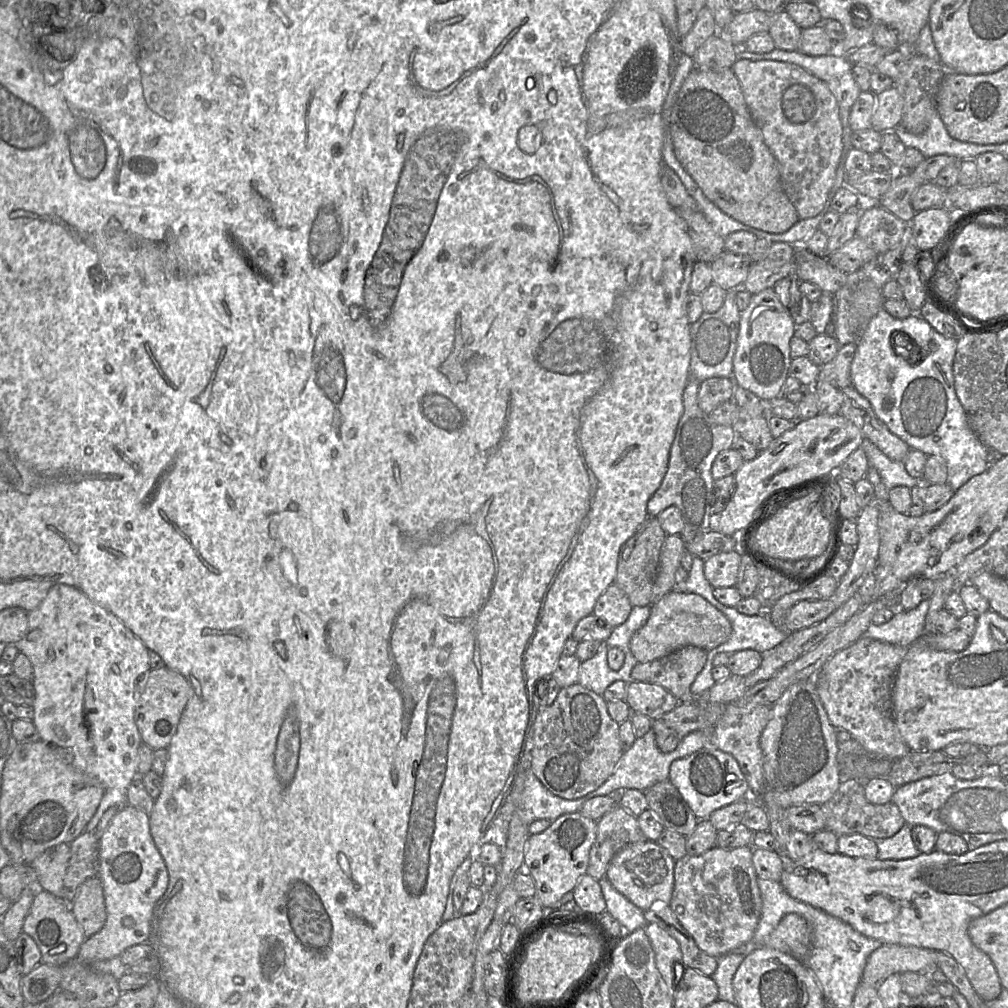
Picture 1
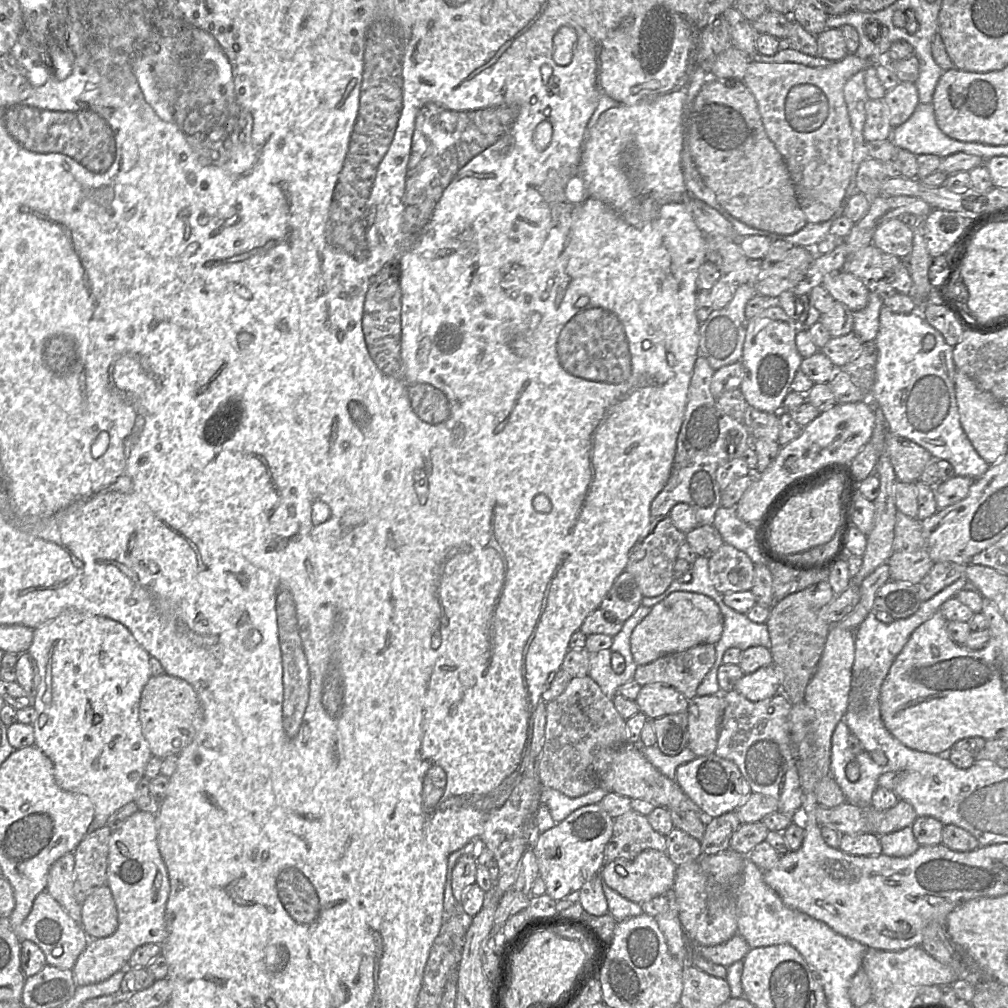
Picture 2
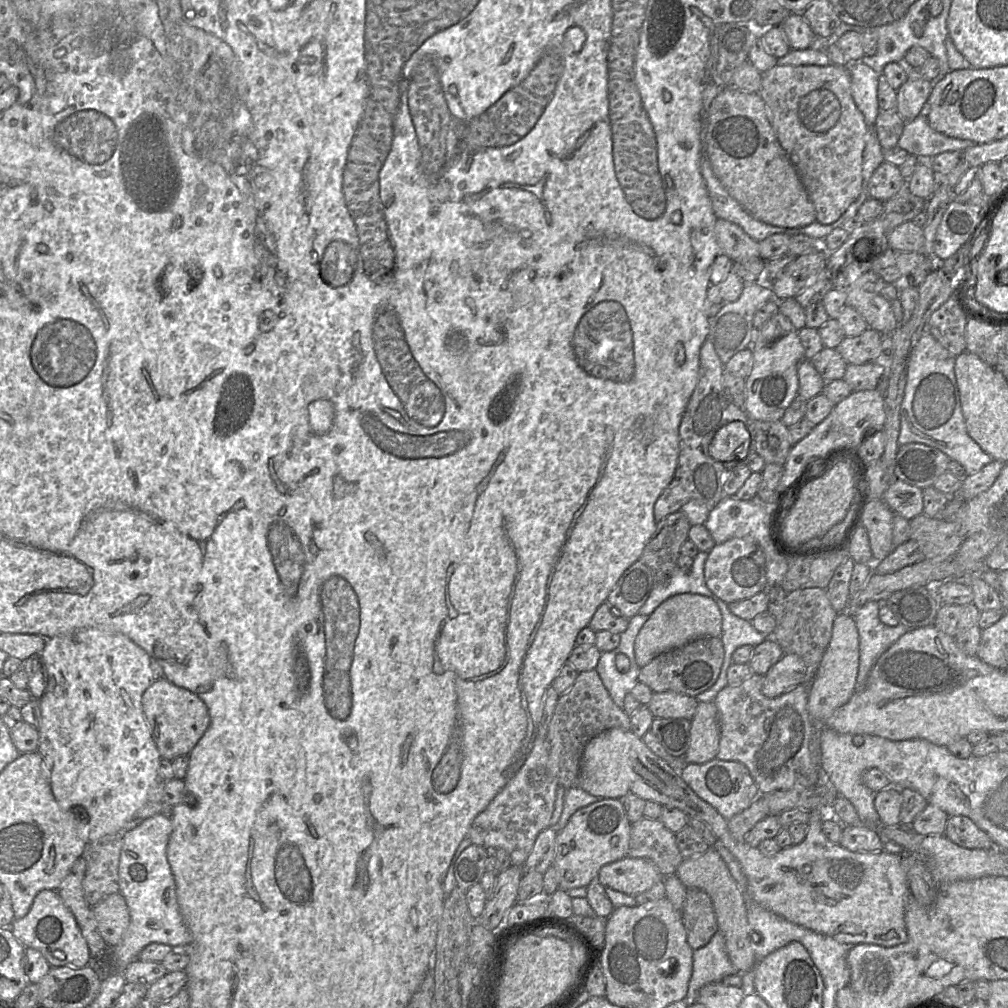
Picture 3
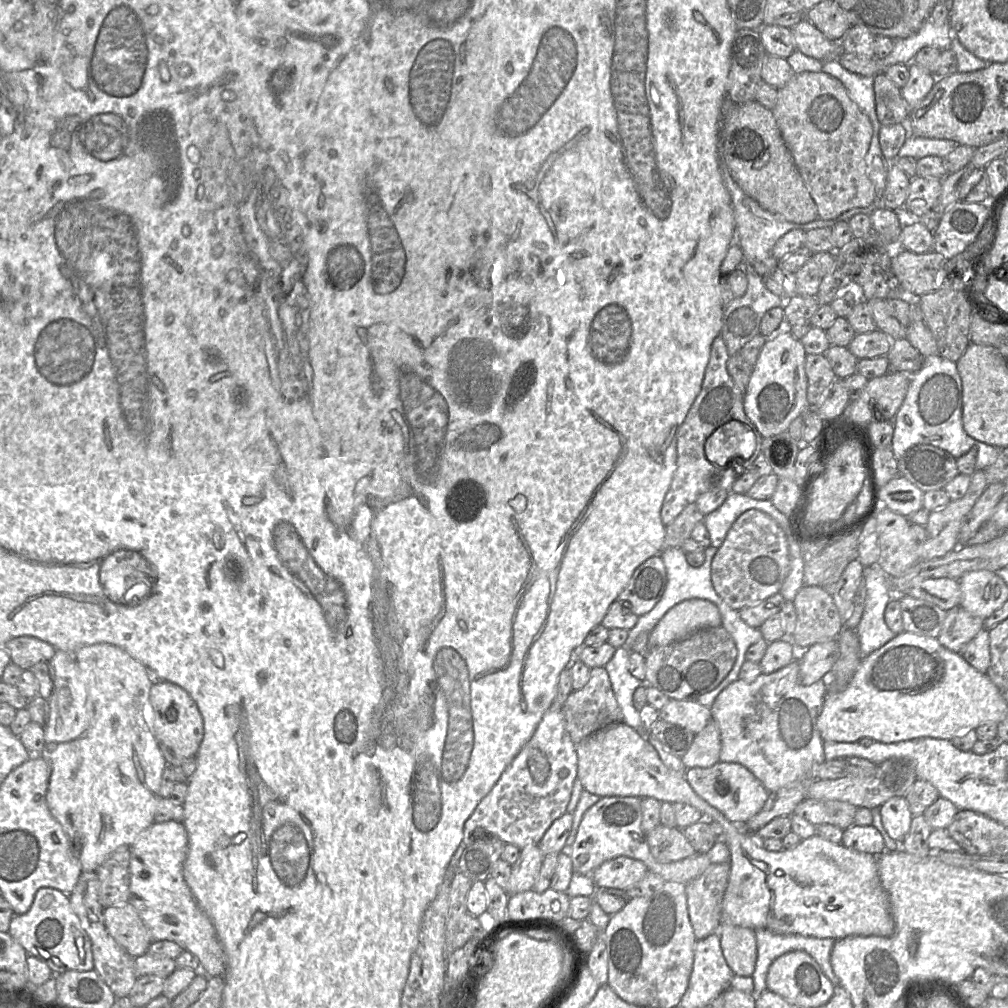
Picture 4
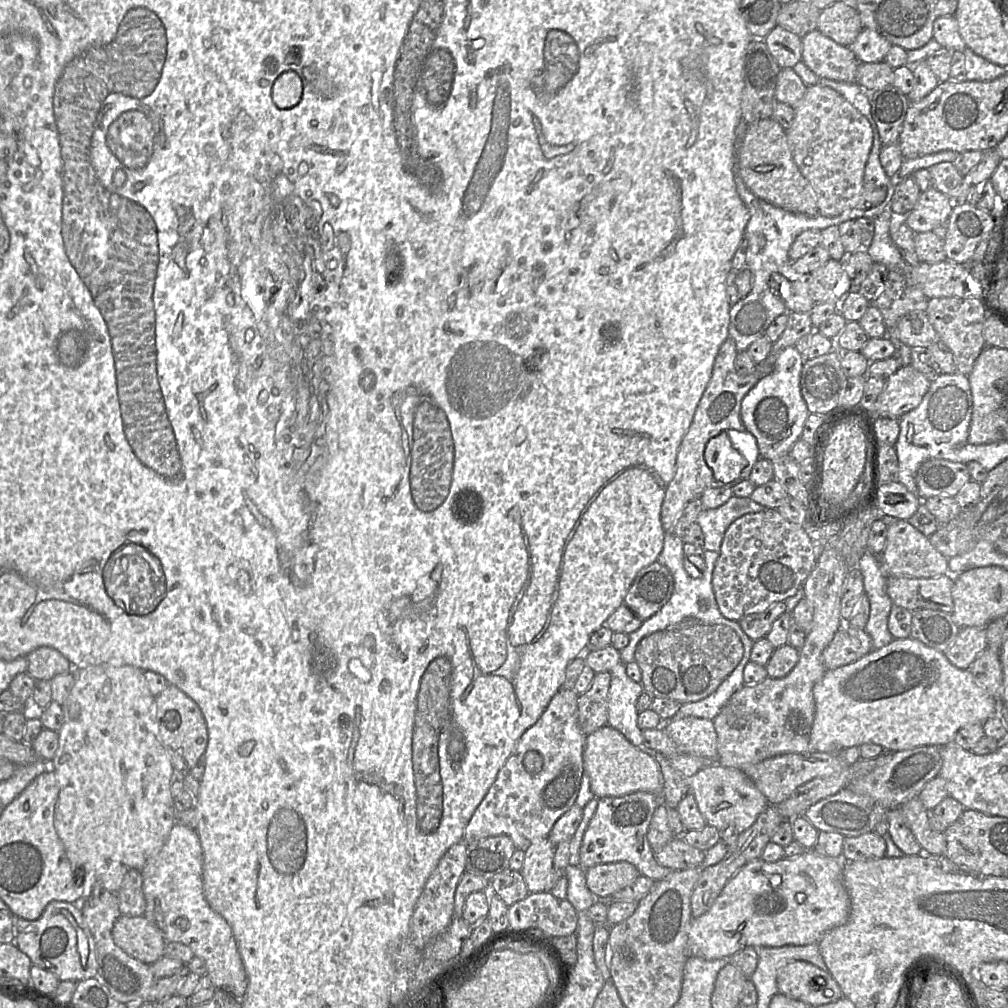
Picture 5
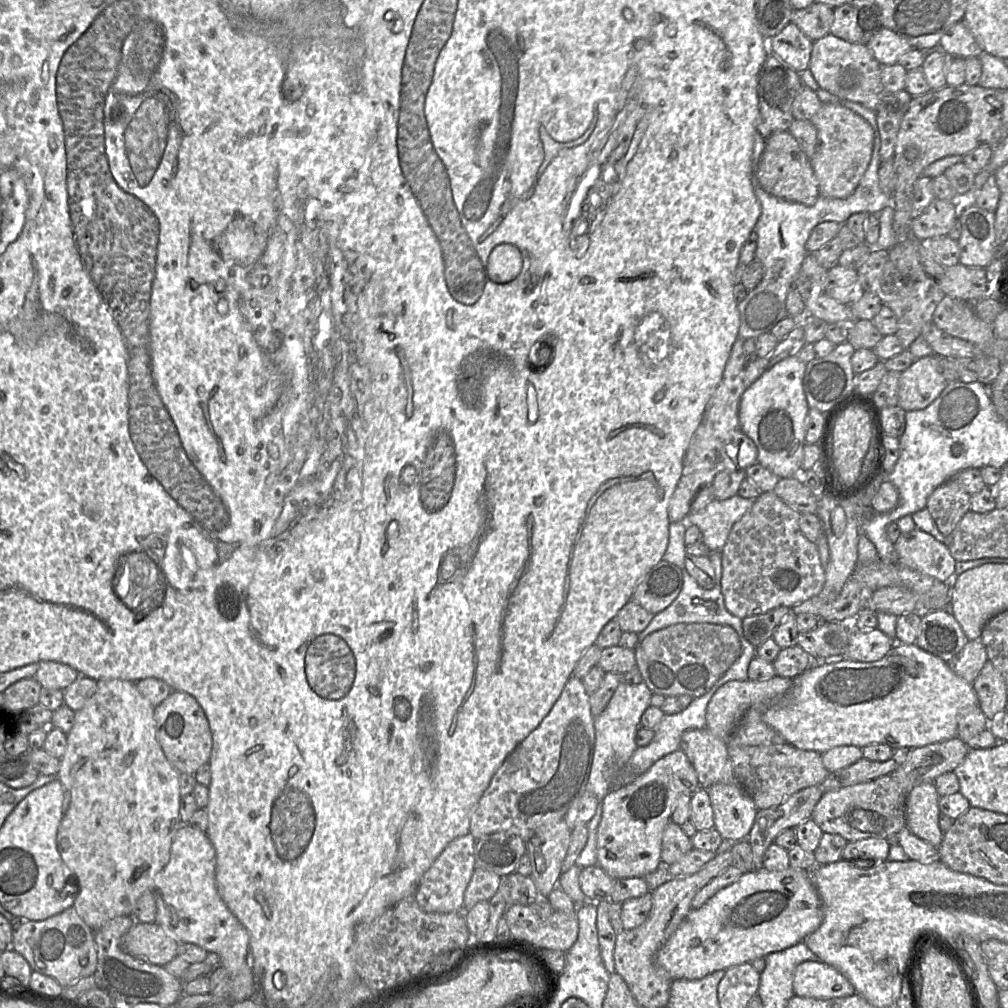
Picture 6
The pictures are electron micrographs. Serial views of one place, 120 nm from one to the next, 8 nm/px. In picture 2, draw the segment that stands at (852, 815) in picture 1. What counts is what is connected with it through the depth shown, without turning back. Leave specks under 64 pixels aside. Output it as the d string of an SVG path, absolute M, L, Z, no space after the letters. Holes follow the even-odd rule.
M902 799L887 810L876 810L872 805L861 809L869 827L868 833L877 836L911 826L918 817L912 805Z

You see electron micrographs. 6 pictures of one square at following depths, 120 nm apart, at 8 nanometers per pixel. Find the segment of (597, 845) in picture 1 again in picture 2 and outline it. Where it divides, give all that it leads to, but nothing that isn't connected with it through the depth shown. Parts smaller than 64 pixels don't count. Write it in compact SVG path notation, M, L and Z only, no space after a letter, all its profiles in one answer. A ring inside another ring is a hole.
M630 810L614 818L612 836L604 849L604 865L617 858L635 858L646 849L666 852L666 838L651 827L646 816Z

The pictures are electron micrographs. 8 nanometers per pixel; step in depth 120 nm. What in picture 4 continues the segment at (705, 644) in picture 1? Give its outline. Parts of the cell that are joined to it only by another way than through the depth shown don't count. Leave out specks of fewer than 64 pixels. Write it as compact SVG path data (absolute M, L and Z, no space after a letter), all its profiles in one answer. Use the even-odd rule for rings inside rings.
M704 599L684 600L672 607L648 636L648 649L684 640L698 630L722 625L715 604Z

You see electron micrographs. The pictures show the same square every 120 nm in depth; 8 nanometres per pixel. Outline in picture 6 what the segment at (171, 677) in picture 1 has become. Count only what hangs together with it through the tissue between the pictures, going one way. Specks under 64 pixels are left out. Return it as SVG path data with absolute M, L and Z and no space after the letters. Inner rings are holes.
M172 691L161 704L154 708L154 720L157 740L163 753L179 773L194 775L202 765L209 762L212 751L212 733L203 709L192 695L184 691Z

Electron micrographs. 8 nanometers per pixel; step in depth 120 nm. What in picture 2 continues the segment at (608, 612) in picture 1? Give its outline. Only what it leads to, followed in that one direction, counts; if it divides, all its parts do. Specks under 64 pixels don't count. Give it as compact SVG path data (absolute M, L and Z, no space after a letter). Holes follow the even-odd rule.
M624 570L615 579L599 608L613 613L619 621L625 622L641 605L642 598L634 576Z

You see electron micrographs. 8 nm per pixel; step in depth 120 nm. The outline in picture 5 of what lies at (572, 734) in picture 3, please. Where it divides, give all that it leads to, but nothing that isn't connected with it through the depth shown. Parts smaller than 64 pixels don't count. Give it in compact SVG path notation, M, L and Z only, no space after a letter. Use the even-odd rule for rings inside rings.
M596 673L590 688L578 696L578 725L584 735L607 726L611 676Z

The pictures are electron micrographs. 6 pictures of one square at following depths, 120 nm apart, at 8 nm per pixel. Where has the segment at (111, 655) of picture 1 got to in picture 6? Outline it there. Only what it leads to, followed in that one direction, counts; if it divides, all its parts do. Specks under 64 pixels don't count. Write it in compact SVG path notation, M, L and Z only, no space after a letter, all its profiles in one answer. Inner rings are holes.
M120 679L98 680L95 693L81 709L75 711L74 725L67 734L67 749L60 759L60 768L56 776L64 788L64 815L57 832L57 848L66 868L77 877L80 883L80 889L76 890L76 882L73 880L75 894L73 907L92 930L98 930L113 918L133 916L133 910L138 899L145 891L153 889L156 875L168 863L174 834L183 824L179 813L181 799L180 773L168 761L157 740L154 708L138 691L134 682Z

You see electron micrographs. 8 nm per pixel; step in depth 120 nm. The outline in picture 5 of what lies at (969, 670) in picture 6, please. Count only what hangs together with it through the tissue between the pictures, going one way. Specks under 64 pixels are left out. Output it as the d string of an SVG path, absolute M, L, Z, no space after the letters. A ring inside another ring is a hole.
M962 627L955 641L944 654L952 665L967 670L986 648L985 627Z

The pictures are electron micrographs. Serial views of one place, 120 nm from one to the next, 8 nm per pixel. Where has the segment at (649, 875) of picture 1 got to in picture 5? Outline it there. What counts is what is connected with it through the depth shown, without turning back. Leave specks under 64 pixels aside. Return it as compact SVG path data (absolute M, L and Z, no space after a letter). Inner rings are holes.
M625 861L599 864L585 870L586 885L598 897L612 895L639 875L637 868Z

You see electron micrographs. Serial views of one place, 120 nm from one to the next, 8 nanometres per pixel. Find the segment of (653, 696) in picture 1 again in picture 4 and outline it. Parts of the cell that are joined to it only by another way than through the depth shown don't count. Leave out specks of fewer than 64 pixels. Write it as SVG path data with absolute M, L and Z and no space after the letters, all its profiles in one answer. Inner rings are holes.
M670 699L659 710L659 719L698 734L712 720L711 710L691 700Z

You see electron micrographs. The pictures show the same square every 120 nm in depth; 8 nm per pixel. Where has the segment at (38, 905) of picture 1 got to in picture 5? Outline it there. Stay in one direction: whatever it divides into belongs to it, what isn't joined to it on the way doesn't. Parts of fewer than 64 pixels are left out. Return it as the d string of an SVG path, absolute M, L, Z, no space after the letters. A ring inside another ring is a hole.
M52 901L37 920L13 920L14 940L33 965L54 974L59 981L80 982L94 978L98 971L94 938L78 904Z

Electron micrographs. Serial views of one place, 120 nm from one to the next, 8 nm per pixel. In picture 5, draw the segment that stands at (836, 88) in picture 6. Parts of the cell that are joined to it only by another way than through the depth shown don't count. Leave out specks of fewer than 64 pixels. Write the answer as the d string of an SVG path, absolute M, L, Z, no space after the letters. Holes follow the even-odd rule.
M818 29L802 40L802 61L818 77L856 83L858 59L848 46L836 43Z

